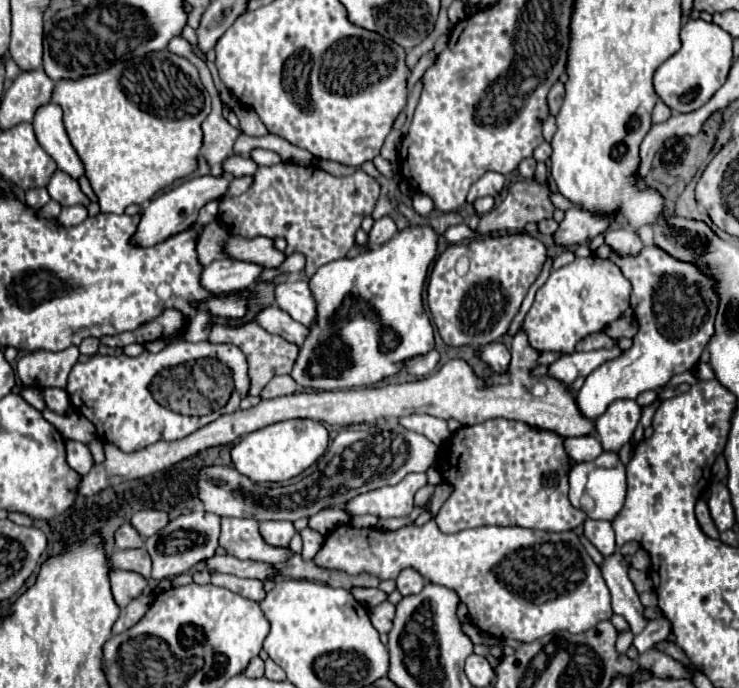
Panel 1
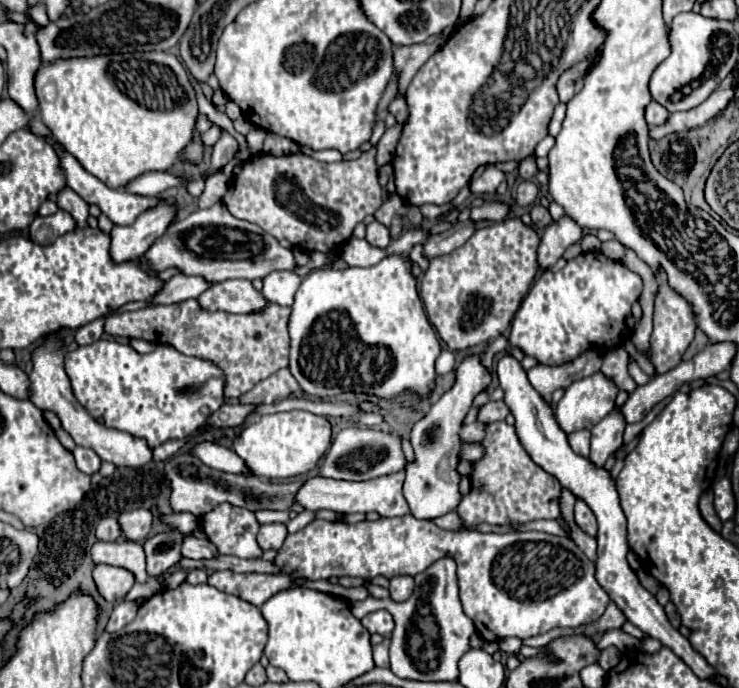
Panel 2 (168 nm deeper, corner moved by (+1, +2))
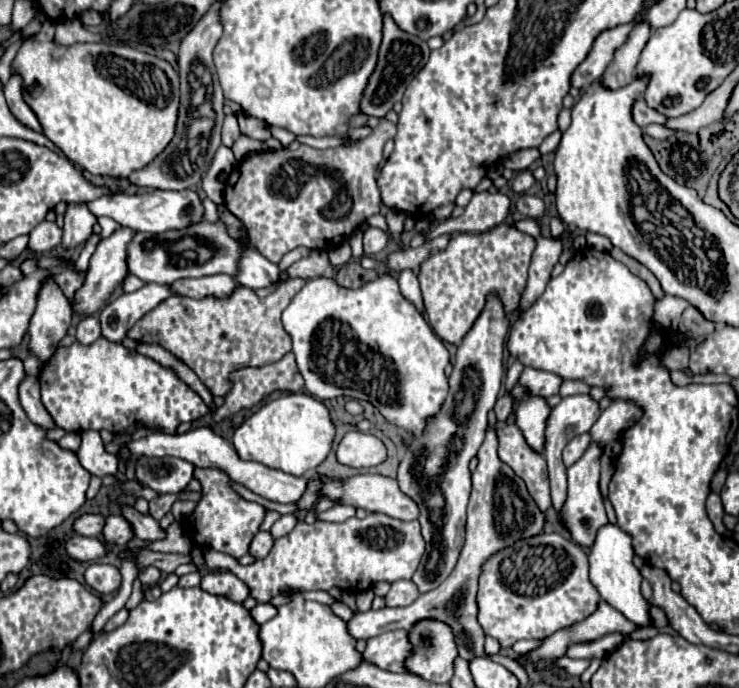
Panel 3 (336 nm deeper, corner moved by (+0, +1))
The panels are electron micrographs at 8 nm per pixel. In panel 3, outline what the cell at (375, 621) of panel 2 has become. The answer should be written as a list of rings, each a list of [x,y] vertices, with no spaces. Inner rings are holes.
[[[494,410],[488,414],[488,422],[491,428],[487,430],[485,442],[479,448],[479,464],[473,472],[473,490],[467,506],[467,538],[465,546],[461,550],[461,556],[457,560],[455,570],[449,574],[449,578],[439,584],[435,590],[421,594],[411,606],[405,608],[381,608],[381,610],[367,610],[367,612],[355,612],[351,620],[347,620],[347,632],[355,640],[367,640],[373,636],[379,636],[387,630],[397,630],[405,628],[411,630],[417,622],[421,620],[439,620],[445,622],[455,636],[457,644],[457,654],[465,658],[467,662],[485,656],[485,658],[495,658],[485,654],[483,650],[483,628],[477,622],[477,580],[483,572],[483,564],[497,554],[499,550],[513,546],[517,540],[537,536],[543,526],[545,526],[545,512],[535,504],[531,494],[525,488],[525,482],[497,456],[497,432],[495,432],[495,422],[497,422]]]

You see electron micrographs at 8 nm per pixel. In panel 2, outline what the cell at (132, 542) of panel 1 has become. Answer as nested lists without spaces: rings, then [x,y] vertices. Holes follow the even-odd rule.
[[[106,517],[98,523],[96,527],[96,537],[100,541],[118,541],[122,537],[122,529],[120,523],[114,517]]]

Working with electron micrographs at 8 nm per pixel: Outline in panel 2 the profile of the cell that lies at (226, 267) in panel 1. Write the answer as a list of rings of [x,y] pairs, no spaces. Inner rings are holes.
[[[180,273],[180,275],[174,275],[172,279],[166,281],[166,289],[162,289],[162,293],[158,293],[158,297],[154,297],[154,303],[170,305],[170,303],[186,301],[186,299],[198,299],[212,285],[214,283],[204,277]]]

